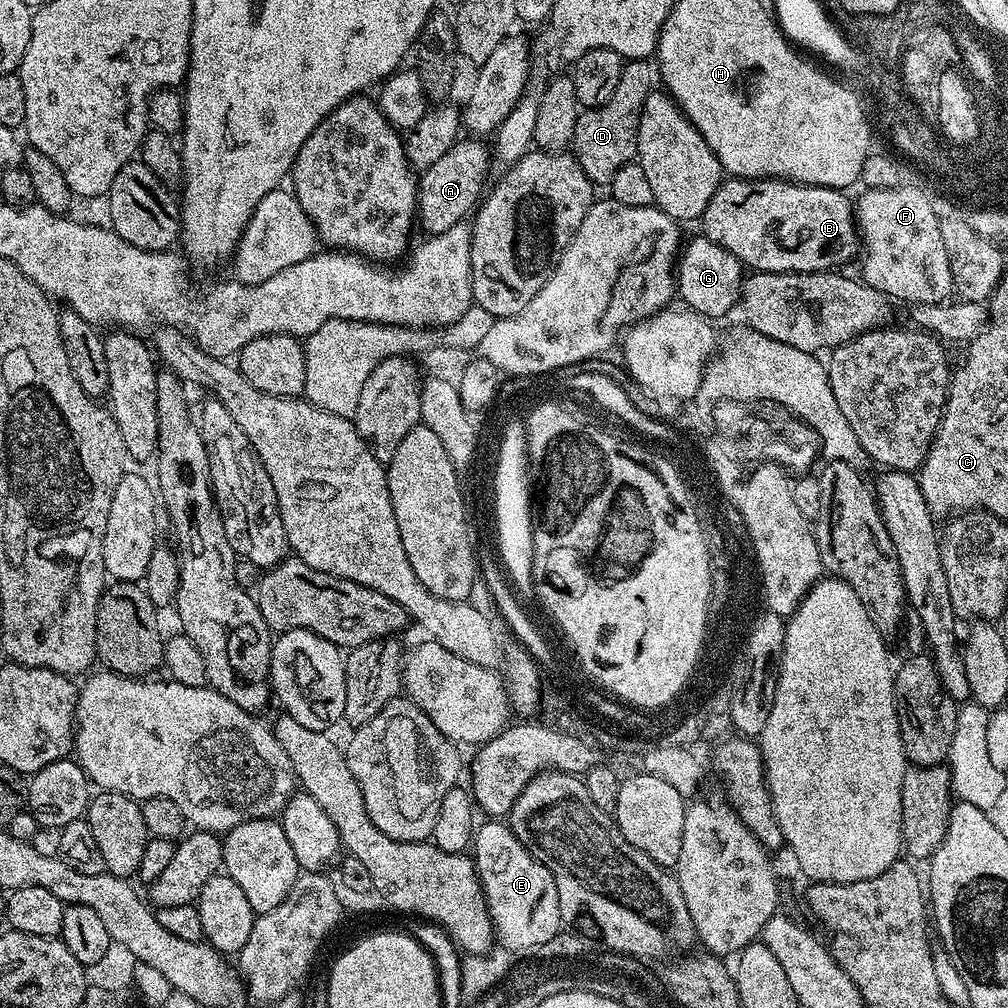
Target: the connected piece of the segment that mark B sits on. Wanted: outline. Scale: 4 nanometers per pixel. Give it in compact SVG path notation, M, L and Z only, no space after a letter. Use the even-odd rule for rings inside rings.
M728 178L710 198L702 217L703 235L730 250L745 269L752 272L826 272L839 269L847 260L857 259L858 229L853 201L839 188L796 184L793 180L741 180Z

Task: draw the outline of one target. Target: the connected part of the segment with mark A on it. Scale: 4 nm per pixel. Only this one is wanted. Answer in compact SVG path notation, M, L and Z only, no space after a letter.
M465 138L457 139L455 144L450 146L450 150L446 150L446 154L442 154L442 158L438 158L438 162L434 162L434 166L430 166L425 170L425 172L419 177L418 180L418 191L416 194L416 203L418 205L418 224L419 227L422 229L425 228L425 233L428 234L435 234L437 232L445 232L446 230L450 230L450 226L454 226L455 224L461 223L465 219L464 216L467 214L468 211L471 213L473 209L477 207L481 203L482 197L485 195L486 187L484 188L484 179L488 176L488 167L493 167L494 164L494 156L493 153L490 151L489 145L488 148L483 139L480 138L467 138L468 140L464 140Z

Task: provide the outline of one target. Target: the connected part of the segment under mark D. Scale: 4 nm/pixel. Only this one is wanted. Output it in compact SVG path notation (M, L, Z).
M651 59L627 61L614 94L610 94L610 98L606 98L602 106L581 111L574 126L570 151L593 185L611 185L614 174L618 174L622 166L636 160L638 122L642 118L642 106L646 106L646 98L654 91L657 80L658 72Z

